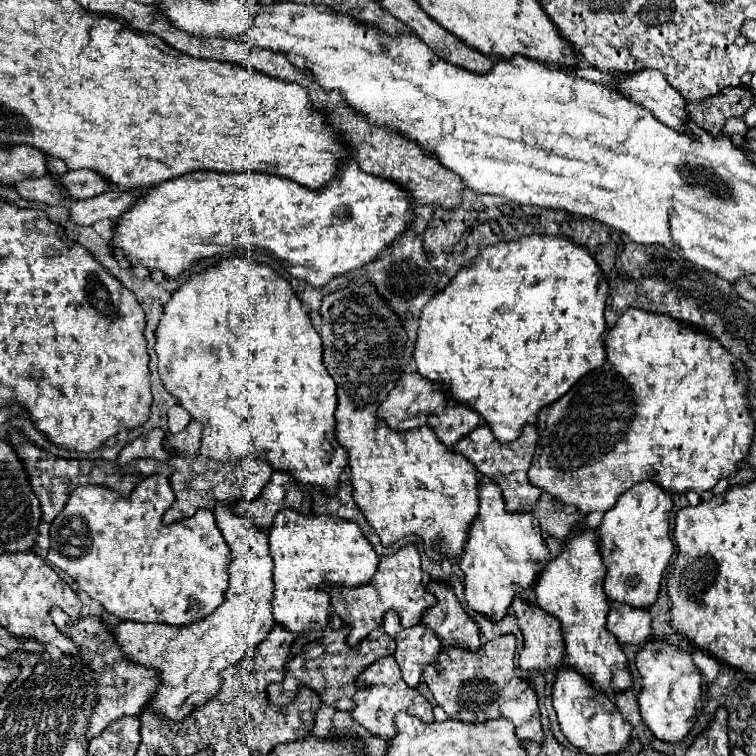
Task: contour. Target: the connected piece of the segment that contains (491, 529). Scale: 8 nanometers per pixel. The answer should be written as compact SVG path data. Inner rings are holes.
M480 480L480 512L474 520L460 568L464 572L464 590L470 610L486 616L492 622L500 622L516 596L524 598L524 592L532 590L546 564L550 562L550 550L542 540L538 520L530 512L504 512L504 500L500 488L486 480Z

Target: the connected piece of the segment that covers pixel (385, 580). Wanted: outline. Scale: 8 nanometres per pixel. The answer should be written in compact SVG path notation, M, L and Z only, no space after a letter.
M404 546L396 554L384 556L380 560L378 572L374 580L368 586L362 588L328 588L330 602L334 612L350 626L350 634L346 642L350 646L356 646L362 642L374 628L382 624L382 618L388 610L396 610L400 616L400 624L404 628L410 628L414 624L422 622L424 610L432 608L436 604L436 598L428 594L428 590L422 586L422 570L420 570L420 554L416 546Z

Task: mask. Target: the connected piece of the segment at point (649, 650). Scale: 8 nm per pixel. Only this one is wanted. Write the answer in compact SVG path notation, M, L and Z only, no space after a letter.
M652 640L644 650L636 654L636 668L642 676L642 692L638 696L638 704L644 724L662 742L682 742L694 728L698 712L702 710L702 676L692 664L692 650L678 650L666 640Z

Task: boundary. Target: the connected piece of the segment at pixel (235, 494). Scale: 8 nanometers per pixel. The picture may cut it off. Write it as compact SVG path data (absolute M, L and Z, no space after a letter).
M194 420L182 432L170 434L166 438L168 446L172 450L172 458L168 464L172 468L170 484L172 484L172 490L176 494L176 502L166 512L164 524L174 524L174 522L180 522L182 518L194 516L194 512L198 508L214 510L218 502L232 504L232 502L238 502L242 498L256 500L260 496L262 488L270 482L272 468L266 462L256 462L256 458L250 458L250 460L240 462L240 464L218 464L210 458L204 458L198 452L200 438L202 438L202 424L198 424Z

